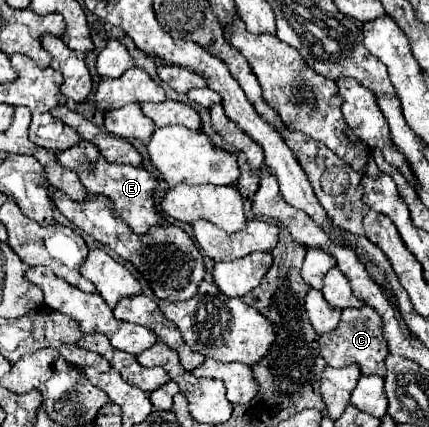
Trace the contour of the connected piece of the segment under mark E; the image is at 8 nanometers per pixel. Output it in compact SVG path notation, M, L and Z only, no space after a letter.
M86 140L78 144L78 148L68 148L68 152L58 156L58 162L76 172L84 184L84 188L90 194L102 194L108 196L114 202L114 212L120 216L136 234L148 234L152 226L158 226L162 216L156 210L154 202L154 190L158 186L158 180L146 172L144 168L134 168L134 166L124 166L124 164L106 164L106 160L100 156L98 148Z

